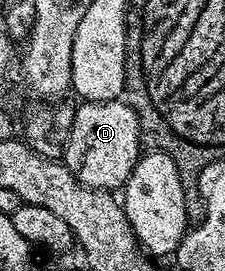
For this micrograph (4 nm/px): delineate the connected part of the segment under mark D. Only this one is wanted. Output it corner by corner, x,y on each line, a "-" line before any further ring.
126,100
83,101
76,108
67,140
65,164
81,184
90,189
122,190
139,156
139,120

